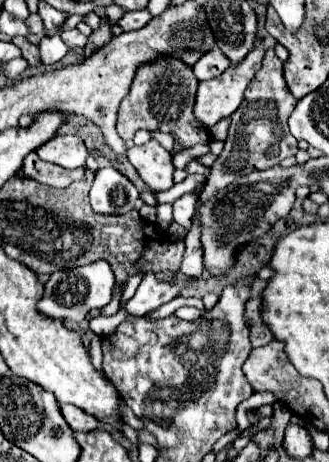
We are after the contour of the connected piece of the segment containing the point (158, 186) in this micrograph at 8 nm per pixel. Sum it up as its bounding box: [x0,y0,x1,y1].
[126,139,174,193]

